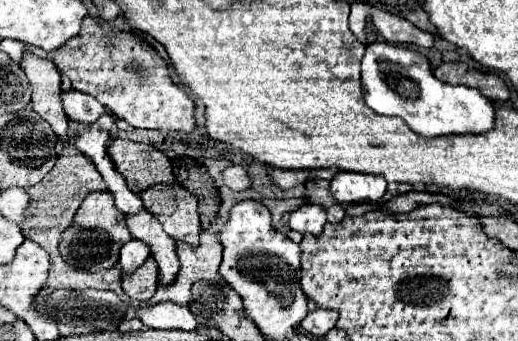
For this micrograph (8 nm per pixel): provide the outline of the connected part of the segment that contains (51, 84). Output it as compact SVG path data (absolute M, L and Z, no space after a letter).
M26 54L22 60L22 70L26 72L34 92L32 92L32 108L38 112L54 130L54 134L68 146L68 116L62 108L62 88L60 74L54 62L38 58L34 54Z

